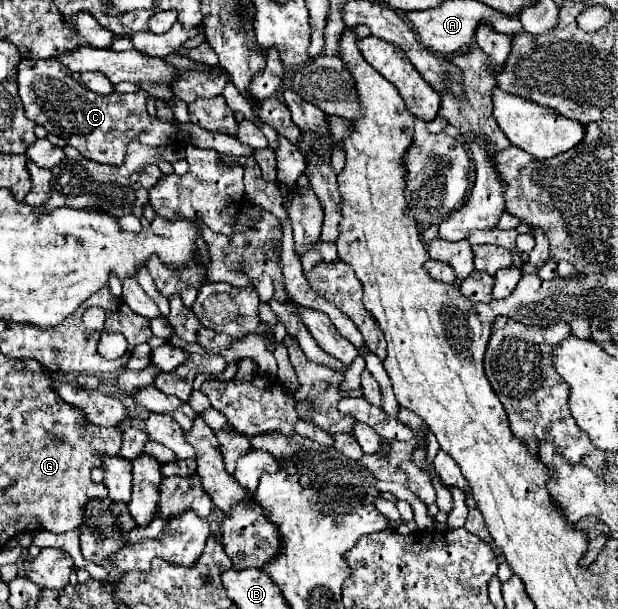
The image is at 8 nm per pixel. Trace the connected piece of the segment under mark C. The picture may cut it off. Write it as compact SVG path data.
M21 59L17 67L17 85L25 115L33 123L63 137L83 157L97 163L121 165L127 145L137 139L141 129L175 129L171 123L149 117L145 91L101 97L89 91L81 83L81 75L69 71L59 59Z

